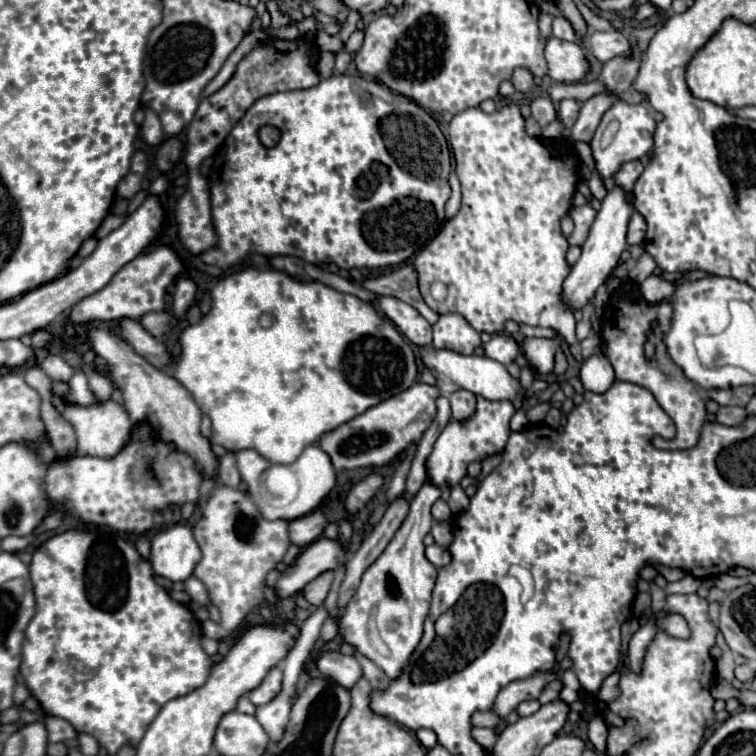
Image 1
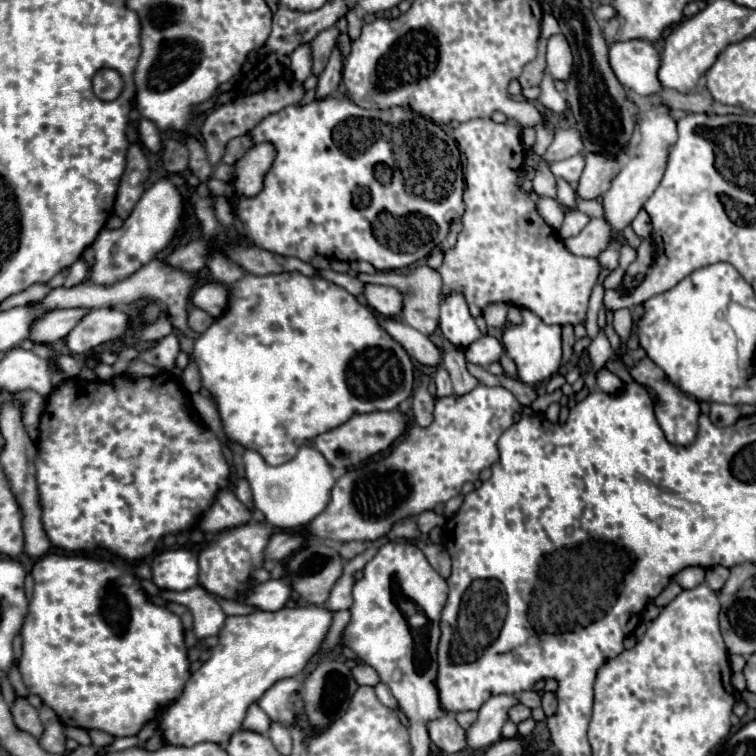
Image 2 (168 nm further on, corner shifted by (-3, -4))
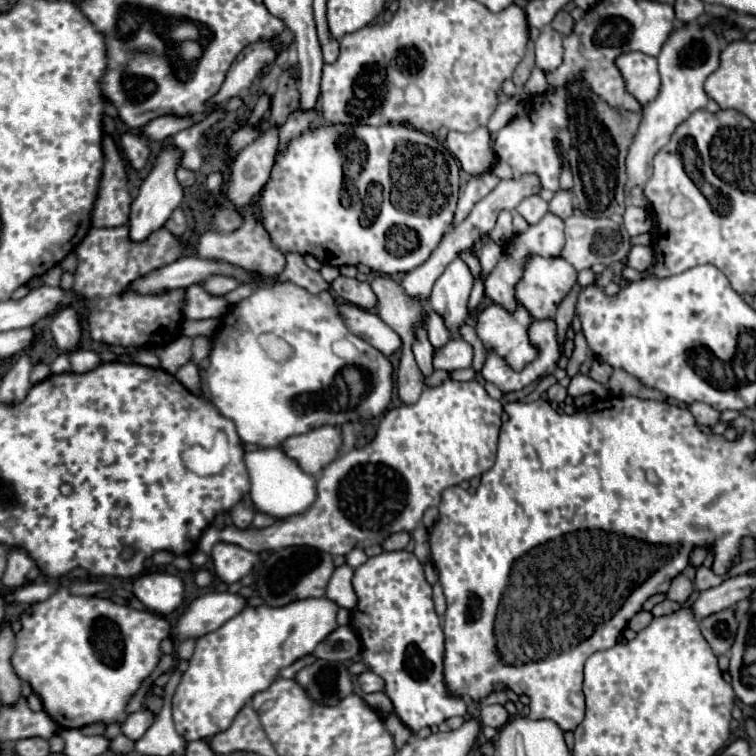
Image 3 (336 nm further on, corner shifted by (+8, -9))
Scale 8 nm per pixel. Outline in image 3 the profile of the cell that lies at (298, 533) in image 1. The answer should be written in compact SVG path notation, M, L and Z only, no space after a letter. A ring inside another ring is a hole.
M217 543L213 547L213 567L215 575L225 583L235 583L241 577L245 577L259 561L259 555L247 549L241 549L239 545L231 543Z

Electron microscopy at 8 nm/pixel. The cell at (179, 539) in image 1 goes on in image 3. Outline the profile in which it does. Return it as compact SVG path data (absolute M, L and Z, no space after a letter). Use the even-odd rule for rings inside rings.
M155 571L139 575L133 581L133 593L149 611L167 615L183 603L183 581L179 575Z

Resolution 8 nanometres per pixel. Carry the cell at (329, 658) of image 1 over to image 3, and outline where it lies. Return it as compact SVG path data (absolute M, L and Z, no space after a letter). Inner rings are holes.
M363 671L361 675L357 675L357 685L363 693L377 693L383 689L383 681L381 677L377 677L371 671Z

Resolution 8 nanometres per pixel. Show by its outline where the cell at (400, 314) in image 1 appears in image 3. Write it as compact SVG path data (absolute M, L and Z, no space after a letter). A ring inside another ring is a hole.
M337 277L333 281L333 291L347 303L357 305L361 309L375 309L377 305L377 295L373 293L371 285L365 281L357 281L357 279L347 279L347 277Z

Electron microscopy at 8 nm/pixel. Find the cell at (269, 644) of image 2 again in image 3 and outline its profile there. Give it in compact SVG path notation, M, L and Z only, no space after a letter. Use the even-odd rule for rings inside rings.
M325 597L293 601L285 607L267 607L267 605L247 607L233 619L225 621L217 631L199 637L195 645L195 653L189 661L189 669L183 673L181 683L177 685L173 695L173 721L177 733L189 743L197 739L209 739L229 729L233 717L253 699L255 693L265 691L279 677L281 669L313 653L313 649L337 627L335 621L337 609L339 605Z

